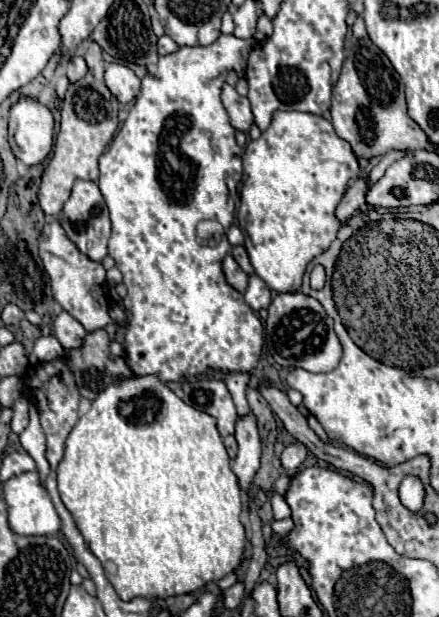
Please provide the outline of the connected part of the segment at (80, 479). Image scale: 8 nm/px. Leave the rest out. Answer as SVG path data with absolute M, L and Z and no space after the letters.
M130 377L130 379L114 381L112 385L108 385L108 389L104 389L104 393L100 393L100 397L96 401L92 401L90 411L84 417L80 417L80 421L76 423L76 427L72 429L72 433L66 441L64 461L60 461L60 465L58 465L58 489L60 489L64 505L72 513L90 551L102 563L106 563L106 565L110 563L110 571L106 573L106 577L124 601L132 601L136 597L166 599L166 597L174 597L174 595L186 595L186 593L200 591L204 585L216 583L216 581L224 579L228 573L232 573L244 557L246 531L240 521L242 493L240 493L238 479L230 469L228 453L216 431L216 421L208 413L200 413L198 409L192 409L182 399L178 399L166 385L160 383L158 377Z

